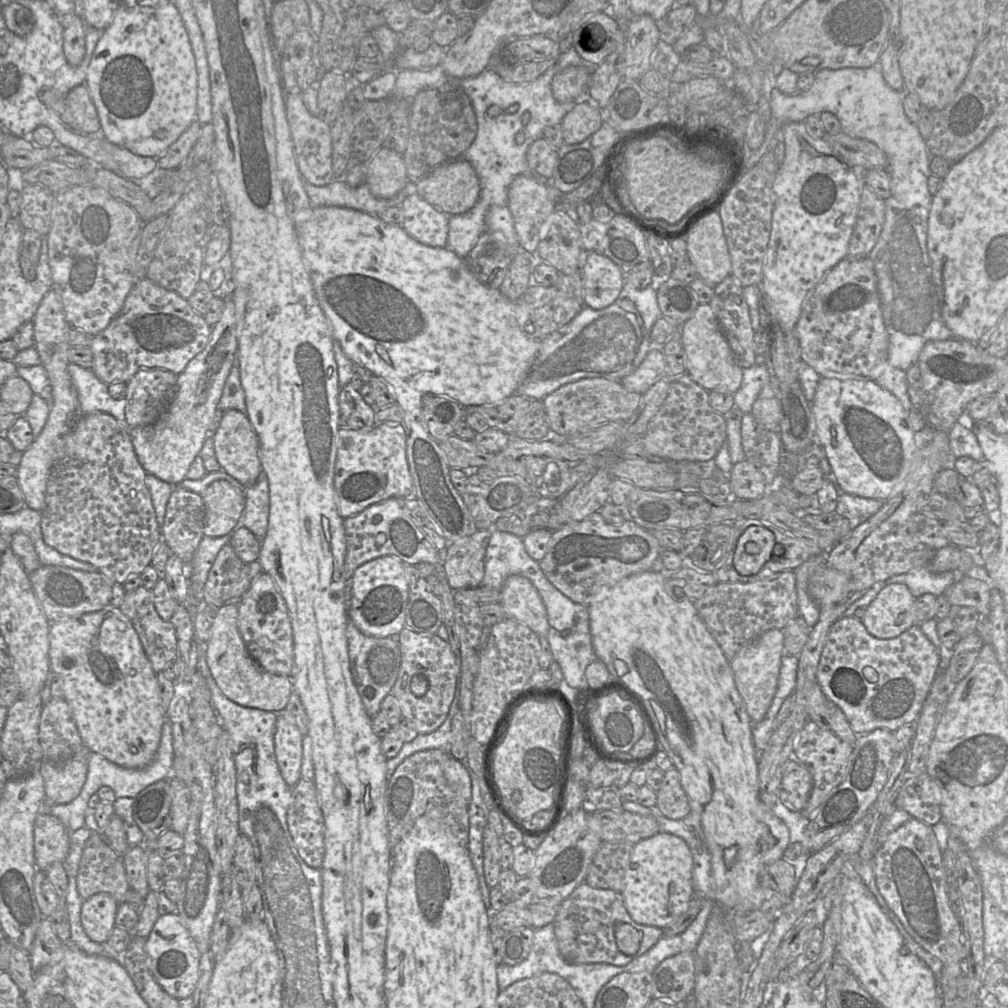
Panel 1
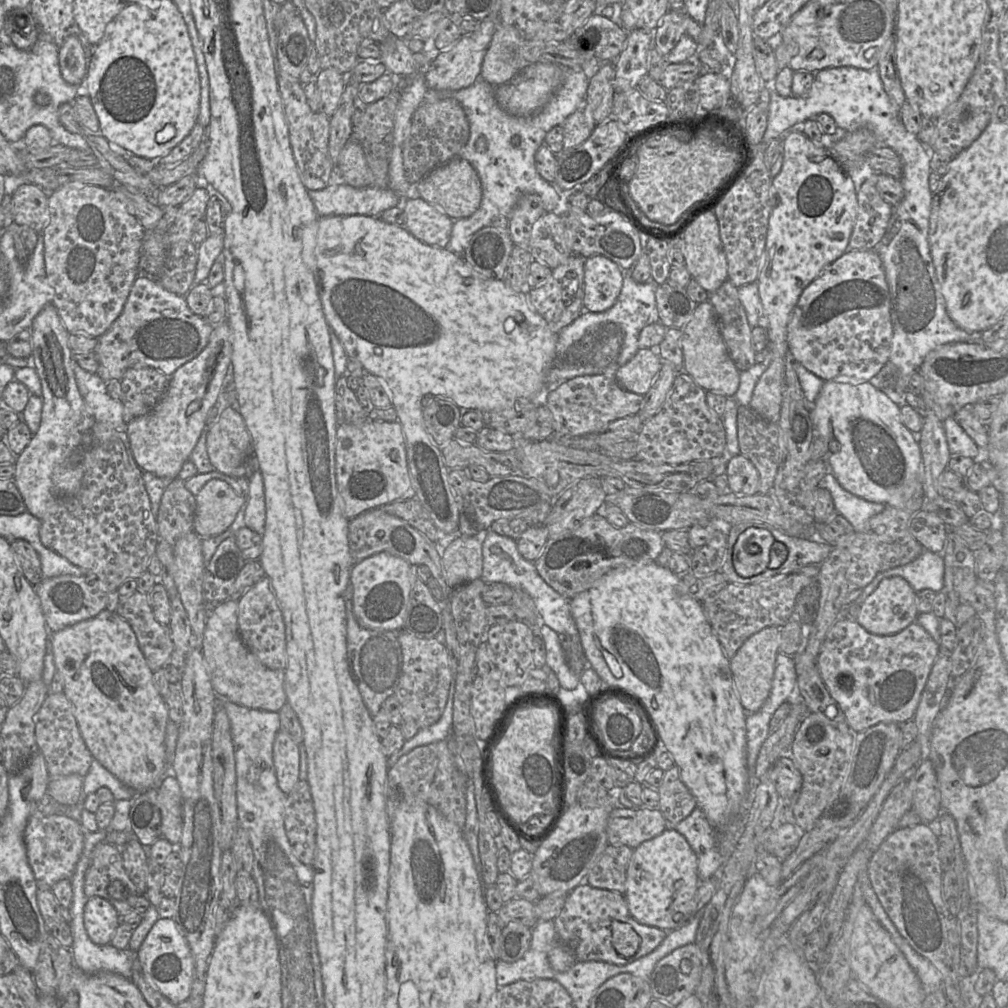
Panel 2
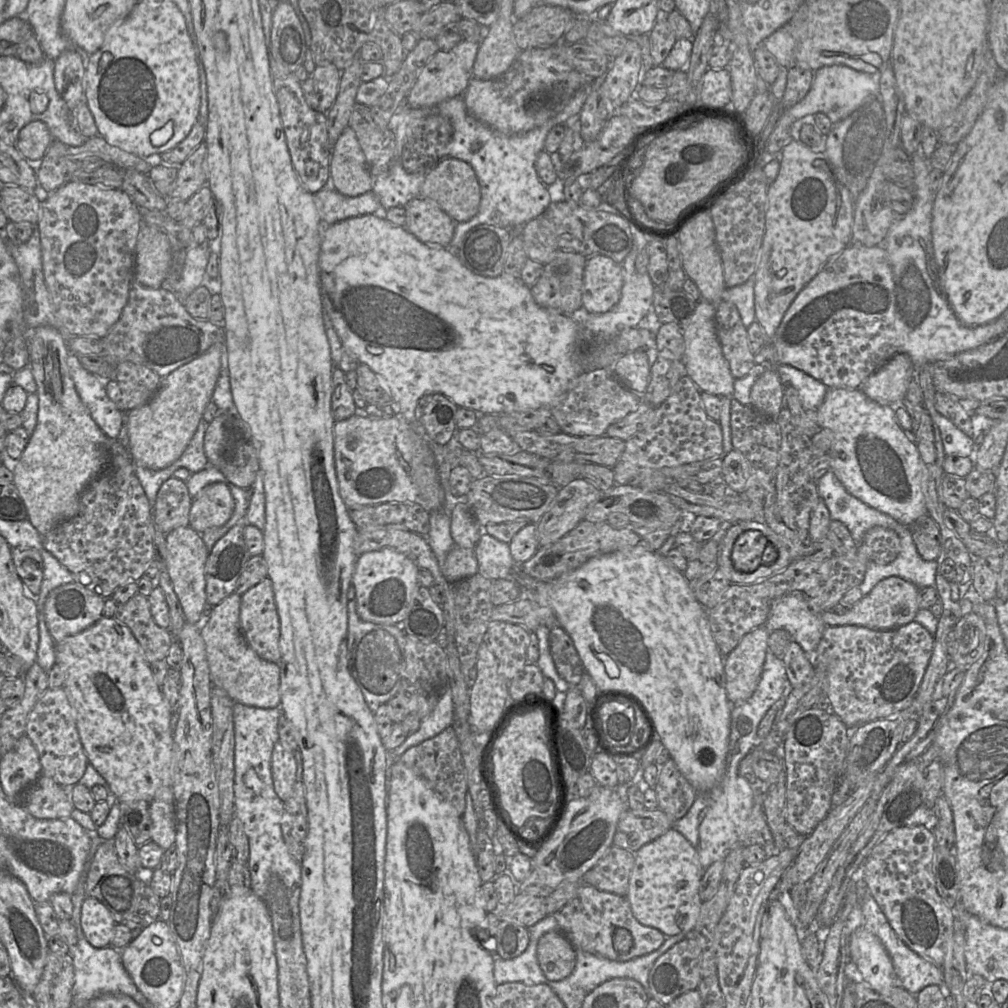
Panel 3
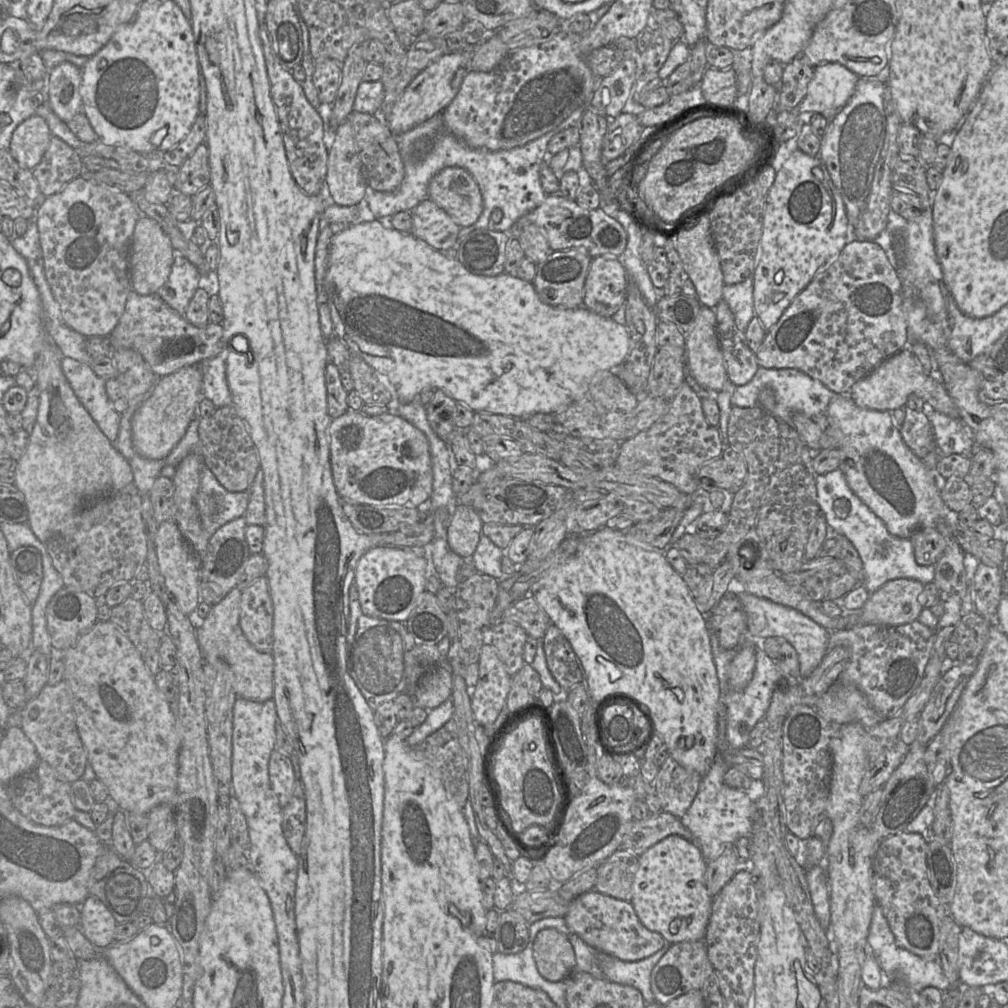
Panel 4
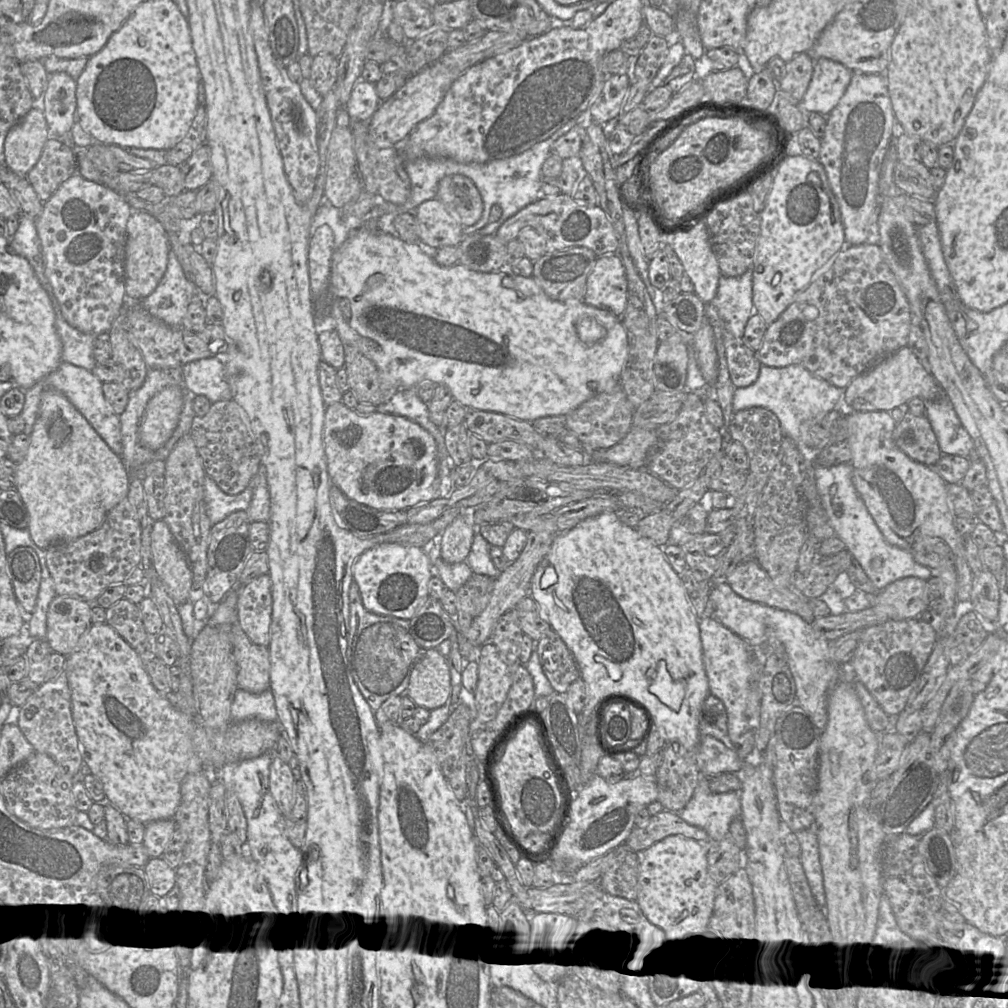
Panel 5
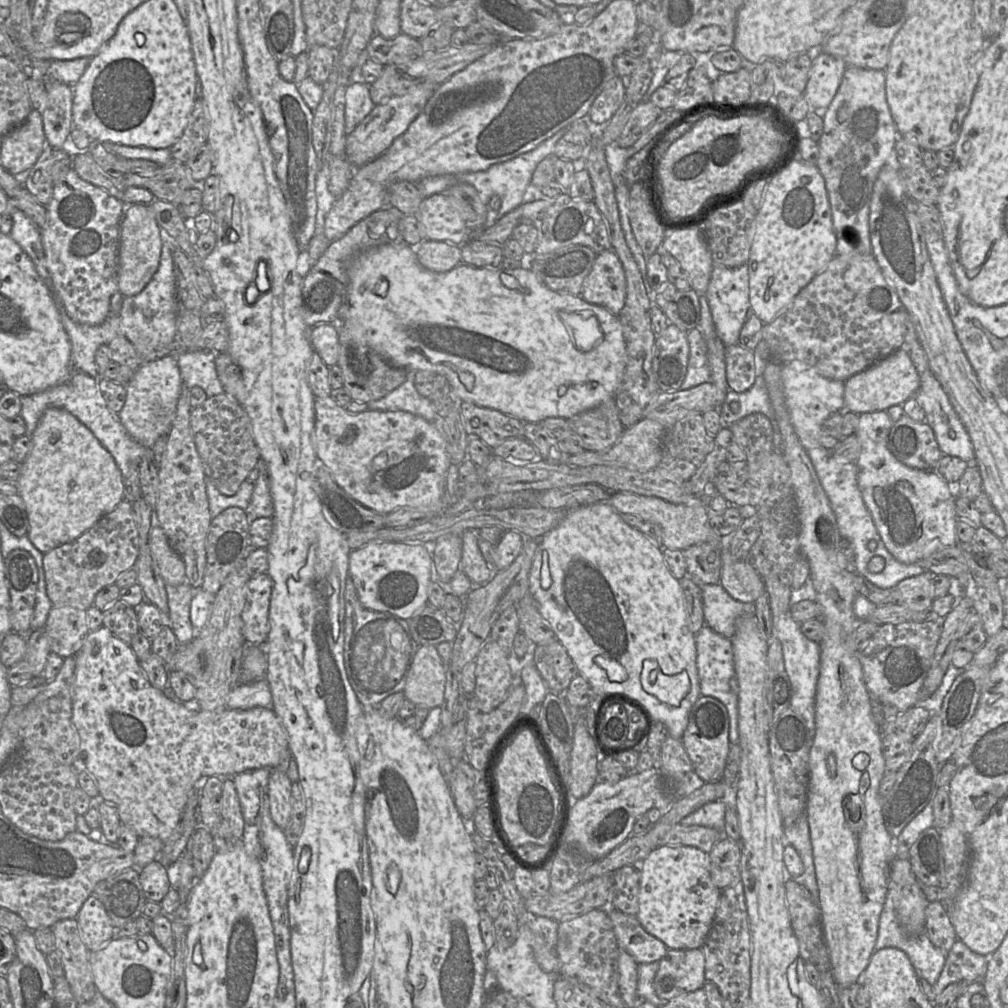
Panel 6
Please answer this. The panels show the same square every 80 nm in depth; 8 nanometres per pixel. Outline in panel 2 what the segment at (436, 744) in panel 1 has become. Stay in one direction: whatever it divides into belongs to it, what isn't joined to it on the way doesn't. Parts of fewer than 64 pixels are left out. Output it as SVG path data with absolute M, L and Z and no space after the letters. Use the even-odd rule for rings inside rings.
M452 672L447 703L444 711L437 722L419 729L419 731L410 739L406 740L403 746L387 758L387 767L391 768L397 760L418 746L430 744L433 742L446 740L452 734L452 718L453 718L453 699L456 685L457 673Z

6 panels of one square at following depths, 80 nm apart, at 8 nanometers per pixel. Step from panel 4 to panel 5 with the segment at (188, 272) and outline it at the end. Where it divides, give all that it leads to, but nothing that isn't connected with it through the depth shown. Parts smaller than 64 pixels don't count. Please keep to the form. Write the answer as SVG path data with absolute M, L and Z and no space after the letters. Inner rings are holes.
M169 250L167 267L157 288L136 302L168 326L178 328L196 294L195 283L185 277L175 253Z

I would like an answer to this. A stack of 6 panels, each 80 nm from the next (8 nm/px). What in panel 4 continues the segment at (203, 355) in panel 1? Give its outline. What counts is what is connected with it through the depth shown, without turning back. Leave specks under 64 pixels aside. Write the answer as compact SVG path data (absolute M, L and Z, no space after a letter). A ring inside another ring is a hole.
M199 365L185 366L158 379L145 400L138 406L132 417L132 439L136 452L148 459L165 458L184 436L190 422L197 416L201 395L202 372Z

